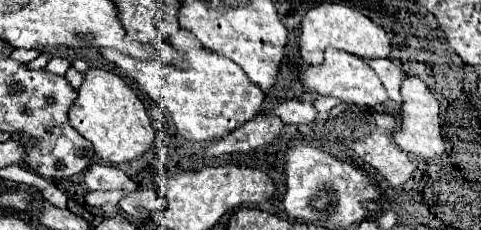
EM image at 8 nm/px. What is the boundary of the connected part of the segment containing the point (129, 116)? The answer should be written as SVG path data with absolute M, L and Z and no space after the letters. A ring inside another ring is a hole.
M90 68L84 72L84 82L76 92L78 96L68 110L70 126L92 142L96 156L104 162L120 164L134 160L154 144L154 130L150 118L146 116L144 104L120 76L108 70Z

